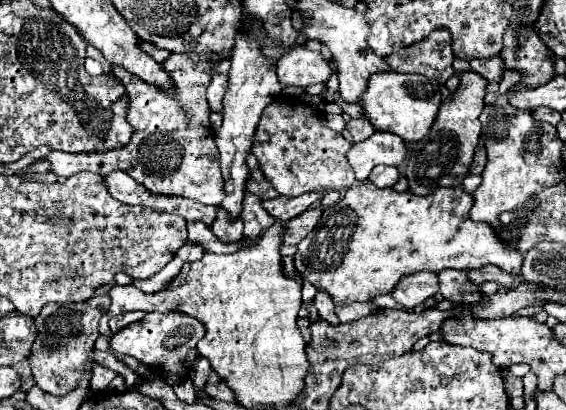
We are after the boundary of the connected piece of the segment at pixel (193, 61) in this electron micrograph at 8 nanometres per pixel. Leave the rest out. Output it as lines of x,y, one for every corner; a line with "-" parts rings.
172,53
162,67
176,85
176,97
162,93
158,87
142,83
136,79
136,75
130,75
122,67
112,67
112,73
124,83
130,97
128,123
134,127
132,141
122,149
112,149
106,153
52,151
44,155
44,159
50,163
50,171
60,177
70,177
82,171
92,171
98,175
124,171
136,183
144,185
156,195
176,195
206,205
220,205
224,199
224,179
220,175
220,157
214,131
208,121
210,107
206,101
206,87
218,63
220,59
216,55
210,61
200,53

